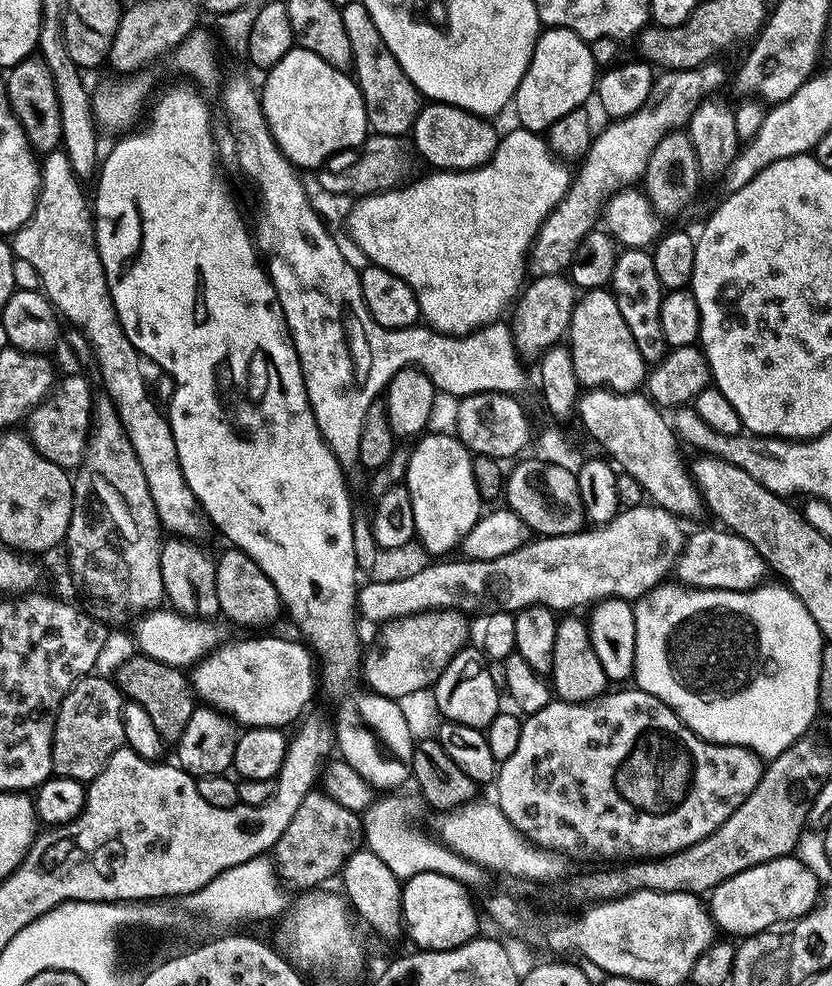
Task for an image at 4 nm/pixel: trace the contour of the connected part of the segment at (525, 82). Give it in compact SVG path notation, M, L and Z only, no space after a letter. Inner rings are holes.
M545 27L536 39L534 54L516 91L515 123L527 132L547 133L558 118L566 118L570 110L583 108L588 99L593 99L597 79L598 65L591 56L589 41L565 28Z

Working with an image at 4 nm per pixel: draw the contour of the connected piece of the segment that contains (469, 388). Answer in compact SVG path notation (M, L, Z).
M232 76L220 92L220 104L224 107L224 120L228 123L228 132L232 135L232 144L236 147L236 164L244 171L244 176L252 180L256 192L260 195L260 217L254 224L254 243L261 253L272 256L266 260L268 277L272 280L282 302L282 314L288 323L288 332L302 366L302 378L306 386L308 404L314 410L314 422L338 458L342 466L355 465L358 461L358 442L362 438L362 422L366 422L366 410L381 399L388 384L403 368L417 368L430 378L437 393L455 398L474 396L483 392L506 392L520 394L524 388L524 368L522 357L516 350L511 327L507 323L497 322L467 332L464 336L449 336L445 332L427 326L411 328L383 328L370 318L366 302L360 289L360 274L357 265L344 260L344 252L336 245L334 237L328 233L326 225L320 221L318 213L308 201L308 192L300 181L301 173L282 154L274 142L270 126L266 122L261 93L244 76Z

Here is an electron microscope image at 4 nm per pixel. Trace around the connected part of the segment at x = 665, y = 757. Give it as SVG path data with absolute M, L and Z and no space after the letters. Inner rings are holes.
M635 686L628 687L625 692L608 690L603 695L588 701L566 701L556 698L551 704L542 706L542 710L538 710L523 721L522 738L518 738L518 746L514 750L514 754L510 754L510 758L506 758L499 765L498 775L494 781L497 796L495 799L500 805L502 814L506 814L506 818L510 818L513 826L522 835L527 836L535 844L539 844L540 847L555 848L557 851L568 854L572 854L576 847L580 847L585 848L588 852L597 852L600 856L628 856L631 852L637 852L636 856L640 858L669 856L671 852L681 852L683 848L689 848L702 842L702 838L706 838L714 830L718 830L718 826L722 826L722 822L726 822L726 818L730 818L730 814L734 814L734 810L738 810L738 806L742 806L744 797L751 794L754 786L758 786L762 775L762 760L756 753L733 744L709 744L701 736L695 736L676 717L674 710L670 710L670 706L666 706L658 698L640 691ZM594 782L598 782L599 785L591 787L587 801L590 806L588 812L577 813L574 810L573 813L570 813L560 810L564 802L558 796L558 790L569 784L594 784Z

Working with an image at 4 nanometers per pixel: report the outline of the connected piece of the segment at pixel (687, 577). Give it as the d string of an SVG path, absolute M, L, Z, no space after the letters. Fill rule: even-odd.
M723 527L700 528L696 533L689 535L684 542L684 548L676 559L674 576L677 576L681 585L692 590L717 588L731 592L746 592L755 588L765 579L766 565L762 554L746 542L738 534L729 532ZM761 579L761 580L760 580Z

